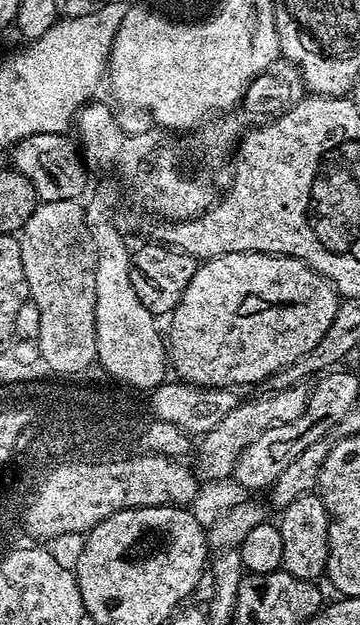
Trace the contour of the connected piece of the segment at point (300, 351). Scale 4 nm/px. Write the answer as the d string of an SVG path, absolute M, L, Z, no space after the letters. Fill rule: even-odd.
M232 252L231 254L222 254L219 258L207 258L201 263L196 272L196 276L192 276L193 286L186 288L186 298L182 299L182 306L179 306L176 318L168 318L168 358L178 369L175 375L188 386L200 386L209 388L235 388L234 386L246 386L249 382L265 383L276 372L280 372L286 366L291 366L296 360L300 360L308 352L312 352L312 348L316 348L316 344L320 344L320 336L324 336L324 332L328 332L328 324L332 324L332 320L338 311L340 295L322 275L317 274L311 266L300 261L299 258L283 258L280 254L249 254L248 252Z

